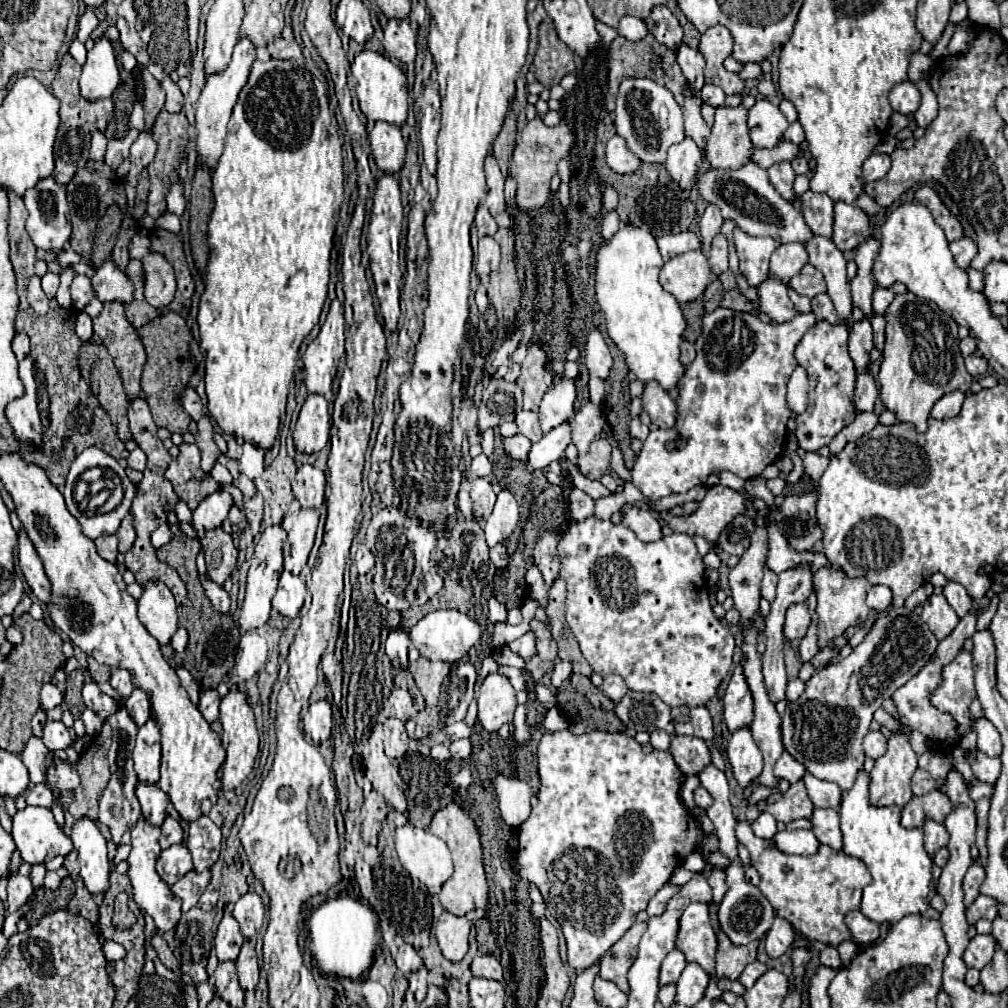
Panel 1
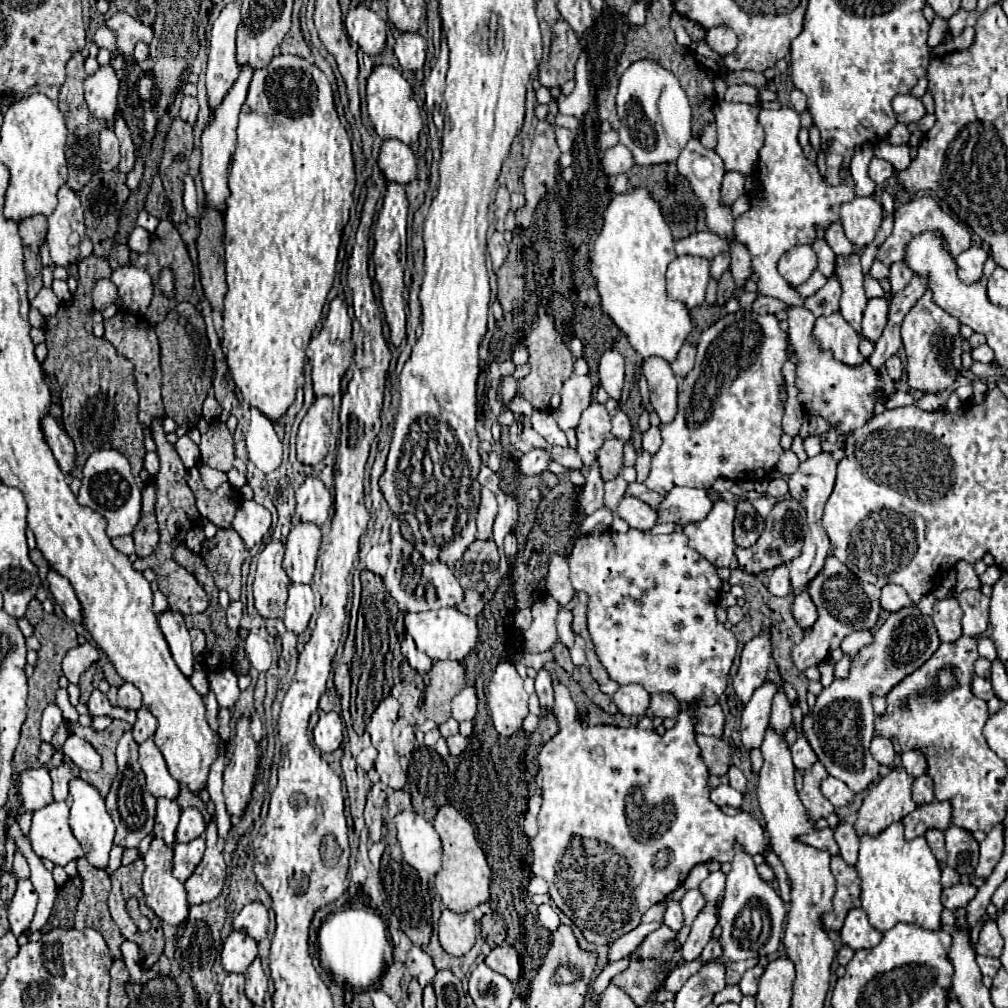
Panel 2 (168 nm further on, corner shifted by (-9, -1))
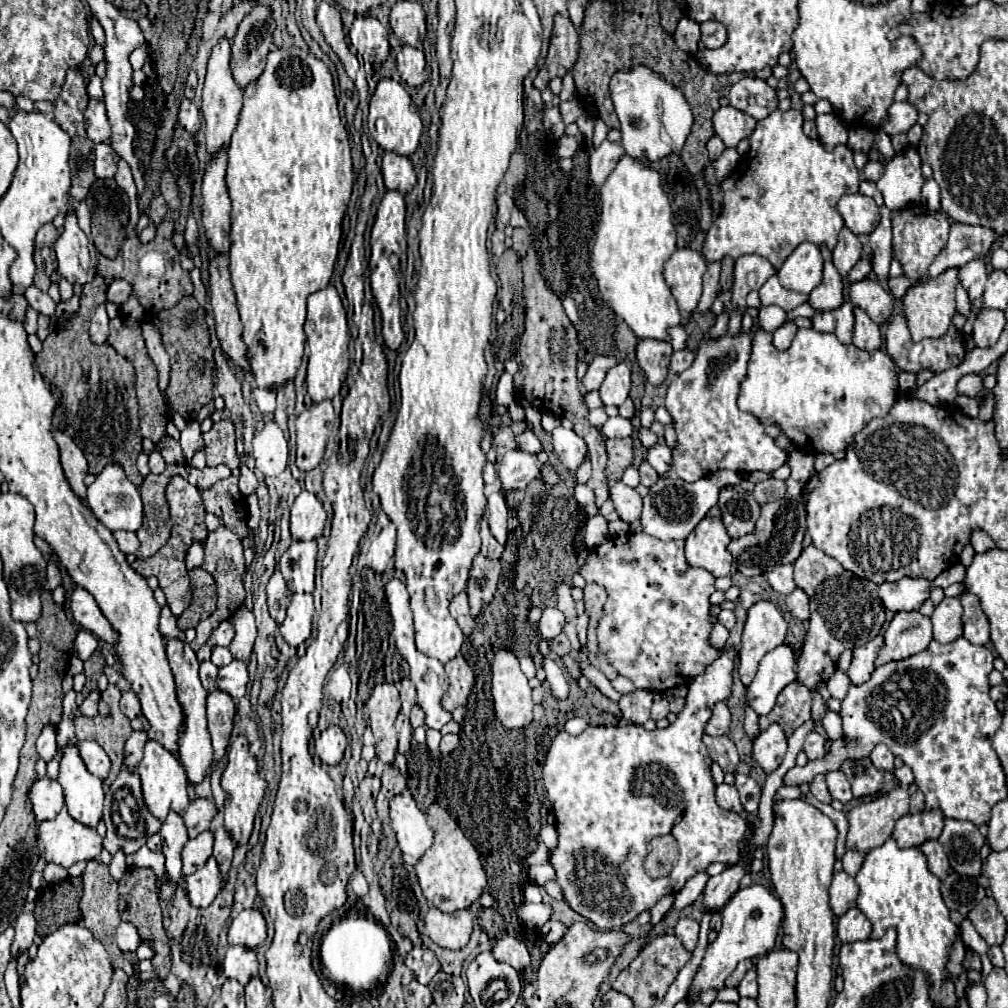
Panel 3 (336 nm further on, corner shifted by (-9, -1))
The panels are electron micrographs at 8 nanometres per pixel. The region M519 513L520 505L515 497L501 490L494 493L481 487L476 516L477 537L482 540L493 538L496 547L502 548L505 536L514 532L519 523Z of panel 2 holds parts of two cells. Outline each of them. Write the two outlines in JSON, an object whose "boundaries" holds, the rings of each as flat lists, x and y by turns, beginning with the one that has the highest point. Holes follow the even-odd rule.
{"boundaries":[[[481,487,480,505,476,516,478,538,482,540,492,538,493,526,497,513,498,501,496,499,496,494,489,489]],[[496,491,498,513,493,526,492,538,496,547,502,548,503,539,508,533,514,532,519,523,520,505,515,497,507,495,504,491]]]}

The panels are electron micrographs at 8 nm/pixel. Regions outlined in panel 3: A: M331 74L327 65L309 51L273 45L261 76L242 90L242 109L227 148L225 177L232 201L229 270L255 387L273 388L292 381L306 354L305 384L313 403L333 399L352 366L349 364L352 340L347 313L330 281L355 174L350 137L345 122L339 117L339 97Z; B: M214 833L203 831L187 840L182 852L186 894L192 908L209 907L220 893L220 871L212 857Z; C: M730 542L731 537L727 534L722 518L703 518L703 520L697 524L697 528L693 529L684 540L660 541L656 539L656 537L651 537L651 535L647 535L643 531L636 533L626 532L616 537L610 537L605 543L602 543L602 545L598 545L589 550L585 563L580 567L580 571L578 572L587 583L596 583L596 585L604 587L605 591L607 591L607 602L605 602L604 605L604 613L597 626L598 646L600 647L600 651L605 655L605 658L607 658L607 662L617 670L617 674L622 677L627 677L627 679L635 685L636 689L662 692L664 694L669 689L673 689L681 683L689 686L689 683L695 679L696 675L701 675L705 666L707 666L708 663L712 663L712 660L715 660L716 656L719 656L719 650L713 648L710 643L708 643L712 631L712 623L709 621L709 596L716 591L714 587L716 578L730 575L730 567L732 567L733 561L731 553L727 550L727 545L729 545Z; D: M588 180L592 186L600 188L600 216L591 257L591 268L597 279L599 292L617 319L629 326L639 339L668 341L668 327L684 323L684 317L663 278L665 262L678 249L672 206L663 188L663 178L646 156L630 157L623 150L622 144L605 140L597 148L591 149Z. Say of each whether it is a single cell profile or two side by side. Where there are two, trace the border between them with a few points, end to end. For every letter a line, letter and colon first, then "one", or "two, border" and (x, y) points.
A: two, border (330, 284), (315, 290), (306, 298), (306, 314), (303, 323), (306, 353)
B: two, border (211, 857), (203, 866), (185, 877)
C: two, border (684, 540), (683, 554), (686, 562), (691, 566), (706, 569), (716, 577)
D: two, border (626, 152), (615, 163), (600, 187)

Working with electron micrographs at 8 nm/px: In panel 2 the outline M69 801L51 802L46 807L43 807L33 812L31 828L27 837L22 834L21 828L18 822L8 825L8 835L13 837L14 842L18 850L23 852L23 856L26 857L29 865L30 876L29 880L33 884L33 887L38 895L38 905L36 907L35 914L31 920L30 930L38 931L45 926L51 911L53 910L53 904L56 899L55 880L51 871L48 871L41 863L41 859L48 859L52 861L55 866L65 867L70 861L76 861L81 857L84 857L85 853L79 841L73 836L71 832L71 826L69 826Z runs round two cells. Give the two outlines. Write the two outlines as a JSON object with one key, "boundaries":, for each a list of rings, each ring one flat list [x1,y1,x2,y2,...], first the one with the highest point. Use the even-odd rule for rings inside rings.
{"boundaries":[[[69,801,51,802,46,807,33,812,31,828,27,836,28,841,31,842,31,848,37,857,48,859,55,866,65,867,70,861,76,861,85,855,79,841,71,832,69,812]],[[18,822,8,825,8,835,13,837,14,842,18,850,23,852,23,856,26,857,29,865,30,876,29,880,33,884,33,887,38,895,38,905,36,907,35,914,31,920,30,930,38,931,45,926,51,911,53,910,53,904,56,899,55,880,51,871,48,871,41,863,41,858,37,857,31,848,31,842,27,837,22,834,21,828]]]}

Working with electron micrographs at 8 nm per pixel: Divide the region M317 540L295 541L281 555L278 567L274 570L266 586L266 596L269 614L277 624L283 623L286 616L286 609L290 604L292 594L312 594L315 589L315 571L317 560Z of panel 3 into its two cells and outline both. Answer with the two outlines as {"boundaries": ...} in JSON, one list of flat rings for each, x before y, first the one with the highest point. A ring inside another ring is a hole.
{"boundaries":[[[317,540,295,541,281,555,278,569,291,594,312,594,315,589]],[[276,568,274,571,266,586,267,605,272,619,280,624,285,619,292,594,291,590,288,590,287,582,281,576,280,570]]]}

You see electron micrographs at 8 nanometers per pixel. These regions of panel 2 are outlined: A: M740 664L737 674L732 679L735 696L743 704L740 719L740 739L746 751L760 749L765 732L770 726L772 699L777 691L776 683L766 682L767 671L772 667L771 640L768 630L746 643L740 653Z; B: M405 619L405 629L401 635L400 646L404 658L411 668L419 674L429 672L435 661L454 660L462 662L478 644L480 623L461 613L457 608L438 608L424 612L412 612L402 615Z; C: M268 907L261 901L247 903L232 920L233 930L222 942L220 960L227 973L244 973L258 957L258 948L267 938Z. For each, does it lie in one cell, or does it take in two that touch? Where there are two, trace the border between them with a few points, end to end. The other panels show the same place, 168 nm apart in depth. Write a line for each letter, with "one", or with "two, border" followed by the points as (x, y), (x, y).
A: two, border (766, 682), (754, 692), (743, 706)
B: two, border (405, 634), (407, 633), (412, 638), (414, 645), (420, 651), (434, 661)
C: two, border (233, 930), (244, 930), (259, 944)

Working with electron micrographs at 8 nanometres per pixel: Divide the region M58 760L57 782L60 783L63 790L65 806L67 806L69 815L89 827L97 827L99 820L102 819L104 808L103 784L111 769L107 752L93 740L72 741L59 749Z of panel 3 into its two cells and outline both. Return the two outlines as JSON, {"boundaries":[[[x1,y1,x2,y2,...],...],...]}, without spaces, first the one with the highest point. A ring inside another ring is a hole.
{"boundaries":[[[93,740,78,741,79,754,91,774,104,781,111,769,111,762,105,749]],[[78,741,59,749,59,776,69,815,79,822,97,827,102,819,105,792,104,781,91,774,79,754]]]}

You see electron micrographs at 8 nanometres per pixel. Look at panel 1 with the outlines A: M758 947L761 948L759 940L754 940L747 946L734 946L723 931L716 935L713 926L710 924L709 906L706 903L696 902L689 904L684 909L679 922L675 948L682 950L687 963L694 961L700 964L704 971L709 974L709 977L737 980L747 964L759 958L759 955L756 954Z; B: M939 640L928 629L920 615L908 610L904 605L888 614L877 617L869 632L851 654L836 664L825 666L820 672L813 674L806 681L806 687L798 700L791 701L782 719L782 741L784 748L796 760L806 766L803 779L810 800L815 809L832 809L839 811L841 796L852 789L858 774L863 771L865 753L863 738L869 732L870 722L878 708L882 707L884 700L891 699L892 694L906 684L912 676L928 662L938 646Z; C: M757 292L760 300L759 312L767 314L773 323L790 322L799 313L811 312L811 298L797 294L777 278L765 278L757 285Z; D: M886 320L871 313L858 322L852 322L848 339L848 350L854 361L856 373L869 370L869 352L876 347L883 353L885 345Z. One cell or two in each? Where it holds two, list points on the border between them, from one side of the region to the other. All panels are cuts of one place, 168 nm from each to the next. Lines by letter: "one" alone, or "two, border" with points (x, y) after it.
A: two, border (717, 935), (717, 946), (714, 954), (715, 976)
B: two, border (806, 771), (819, 779), (833, 781), (843, 792)
C: two, border (788, 286), (788, 297), (798, 313)
D: two, border (870, 315), (872, 343), (874, 346)

